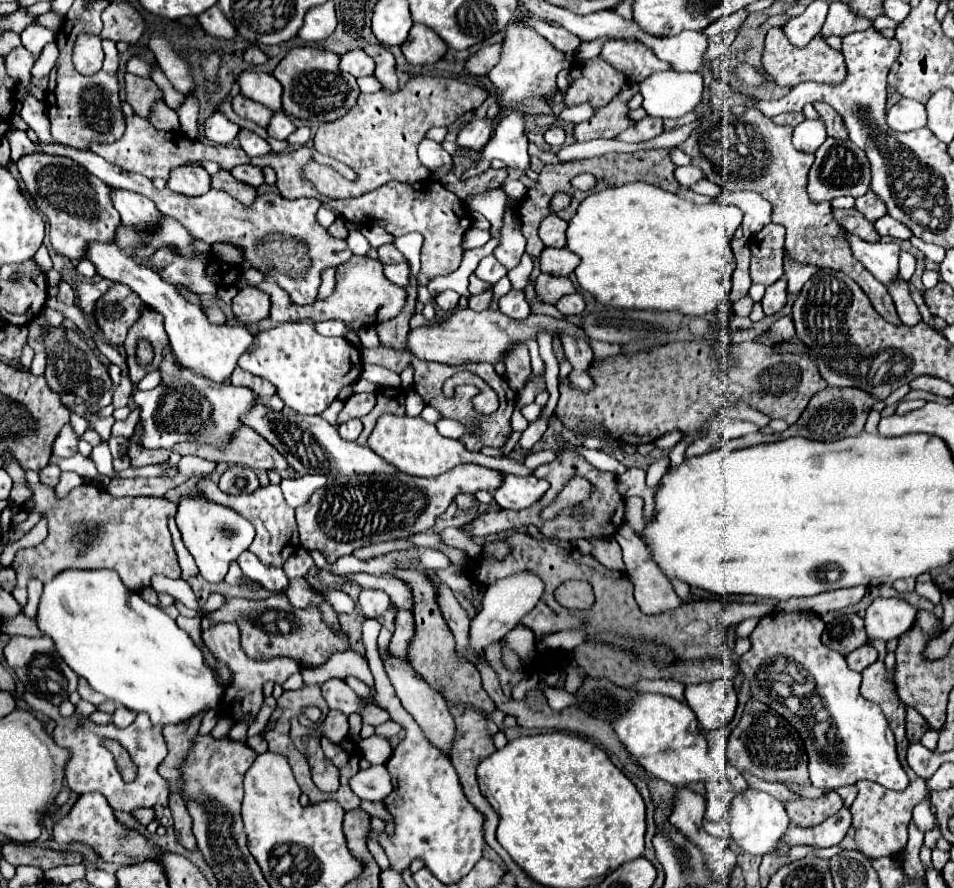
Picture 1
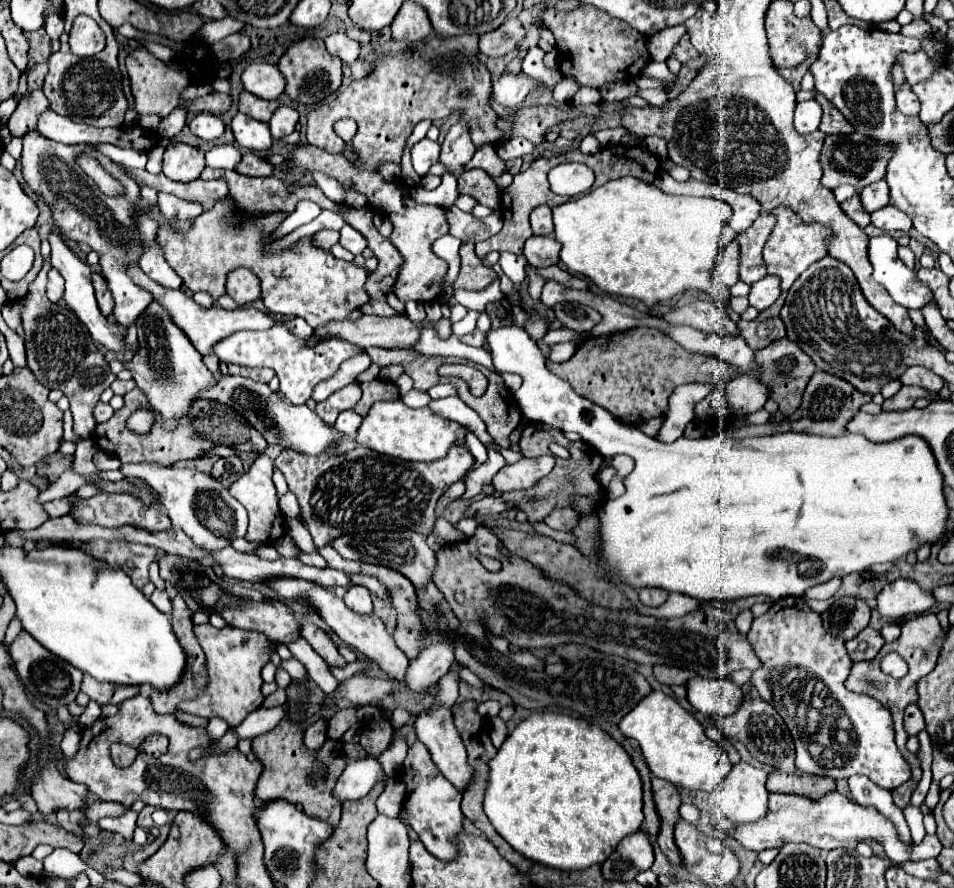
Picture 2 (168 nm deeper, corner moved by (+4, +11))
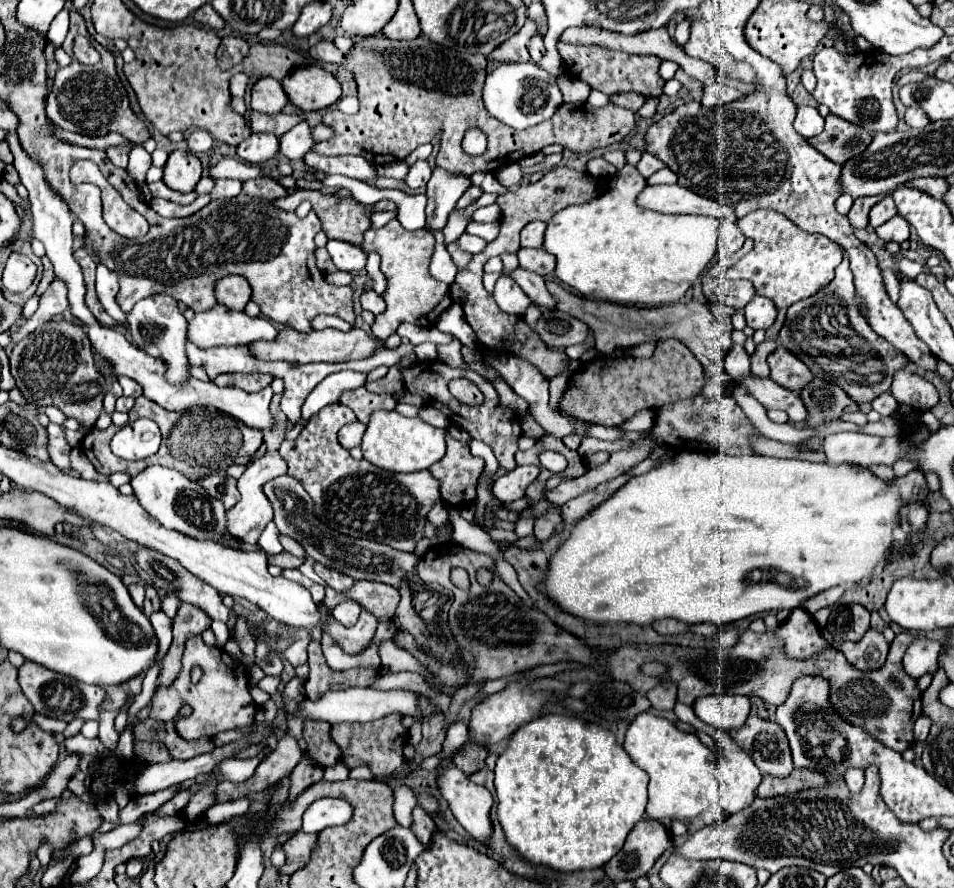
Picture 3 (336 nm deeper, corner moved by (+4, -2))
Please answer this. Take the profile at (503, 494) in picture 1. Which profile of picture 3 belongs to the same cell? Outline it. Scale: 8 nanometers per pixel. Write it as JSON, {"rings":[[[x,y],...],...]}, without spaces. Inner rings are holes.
{"rings":[[[536,465],[516,467],[492,483],[492,493],[504,505],[516,499],[522,499],[526,495],[526,487],[538,477],[538,473],[540,473],[540,467]]]}

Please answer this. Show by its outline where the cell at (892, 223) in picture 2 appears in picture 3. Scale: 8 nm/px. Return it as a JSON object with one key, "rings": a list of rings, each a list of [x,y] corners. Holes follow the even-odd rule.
{"rings":[[[894,215],[886,225],[876,227],[876,233],[878,233],[878,237],[882,237],[886,243],[888,243],[888,241],[902,243],[902,241],[908,239],[908,235],[910,235],[910,227],[908,227],[906,219],[902,219],[900,215]]]}

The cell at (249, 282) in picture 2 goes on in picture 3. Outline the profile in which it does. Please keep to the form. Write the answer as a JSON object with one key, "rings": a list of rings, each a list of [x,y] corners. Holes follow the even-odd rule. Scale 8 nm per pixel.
{"rings":[[[228,275],[218,279],[214,291],[216,291],[216,301],[232,311],[242,311],[252,295],[248,281],[240,275]]]}

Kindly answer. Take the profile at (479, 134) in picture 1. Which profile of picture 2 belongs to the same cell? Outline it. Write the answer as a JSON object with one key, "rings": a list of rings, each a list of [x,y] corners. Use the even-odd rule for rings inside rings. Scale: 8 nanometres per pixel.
{"rings":[[[460,120],[458,124],[454,124],[444,142],[442,142],[442,154],[440,154],[440,162],[448,166],[448,170],[454,176],[462,174],[462,166],[474,156],[476,146],[470,138],[470,126],[466,126],[464,120]]]}

